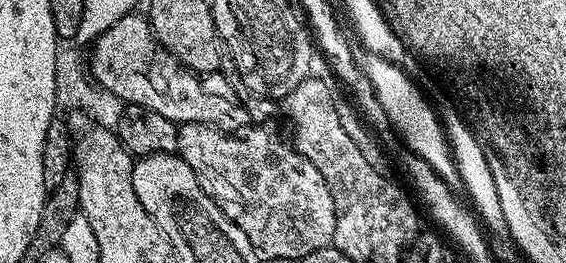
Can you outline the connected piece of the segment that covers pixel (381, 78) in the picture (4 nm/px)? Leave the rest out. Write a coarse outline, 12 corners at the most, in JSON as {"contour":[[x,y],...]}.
{"contour":[[354,57],[405,149],[463,184],[437,113],[401,68]]}

